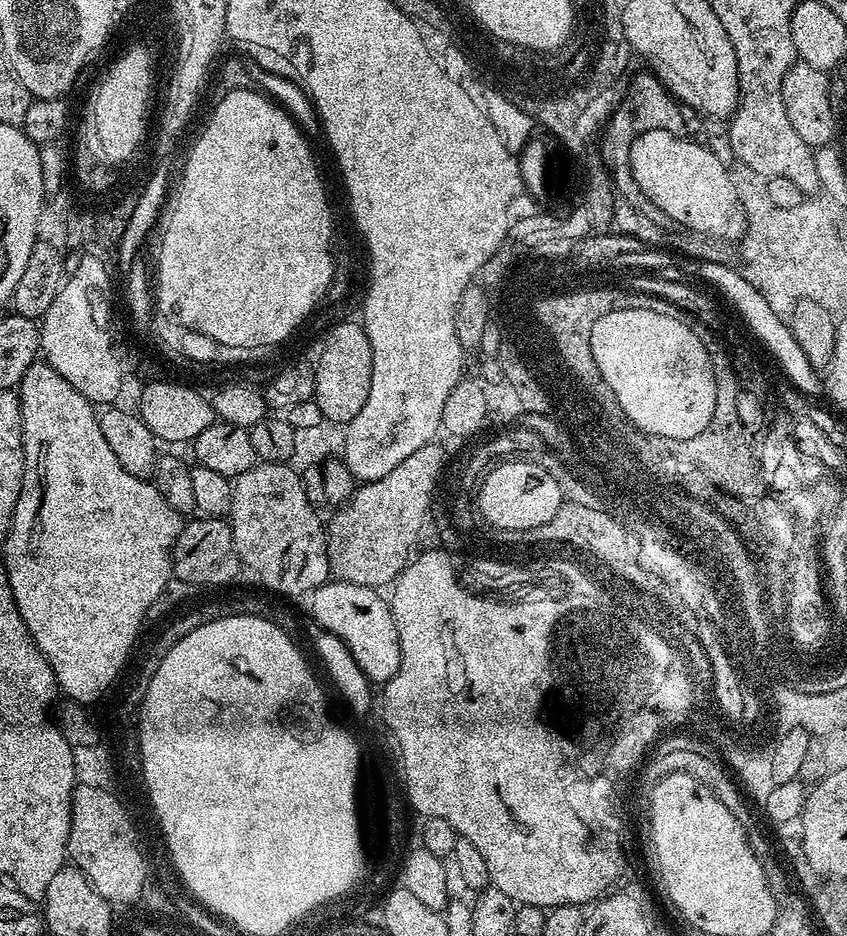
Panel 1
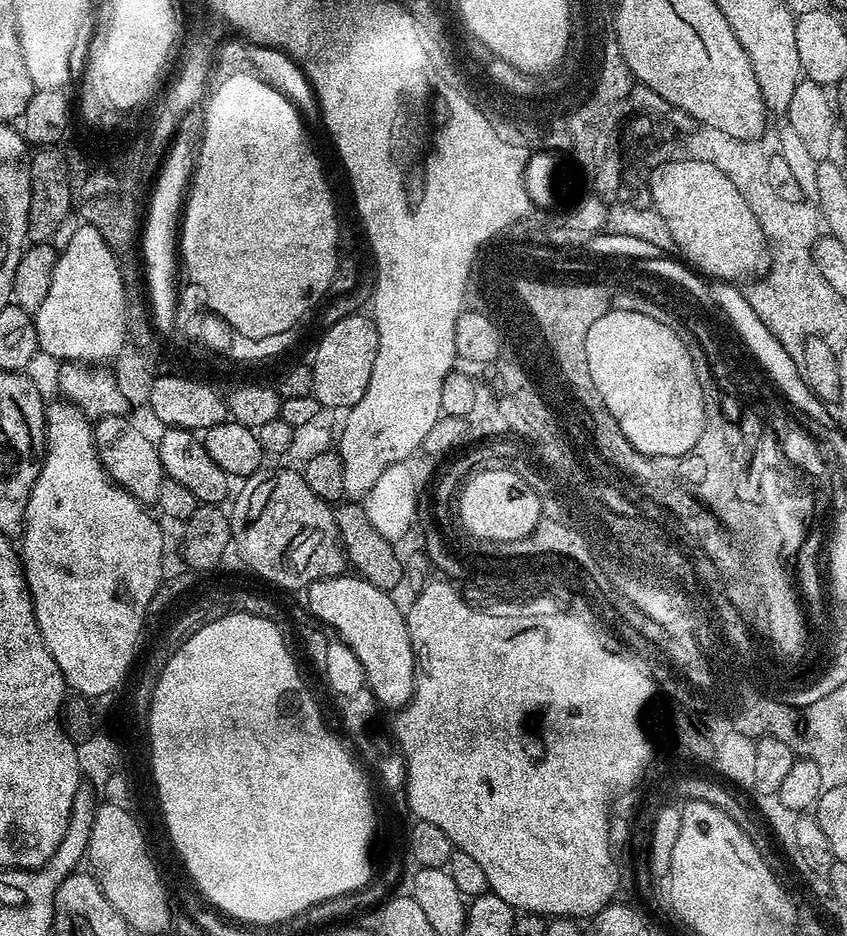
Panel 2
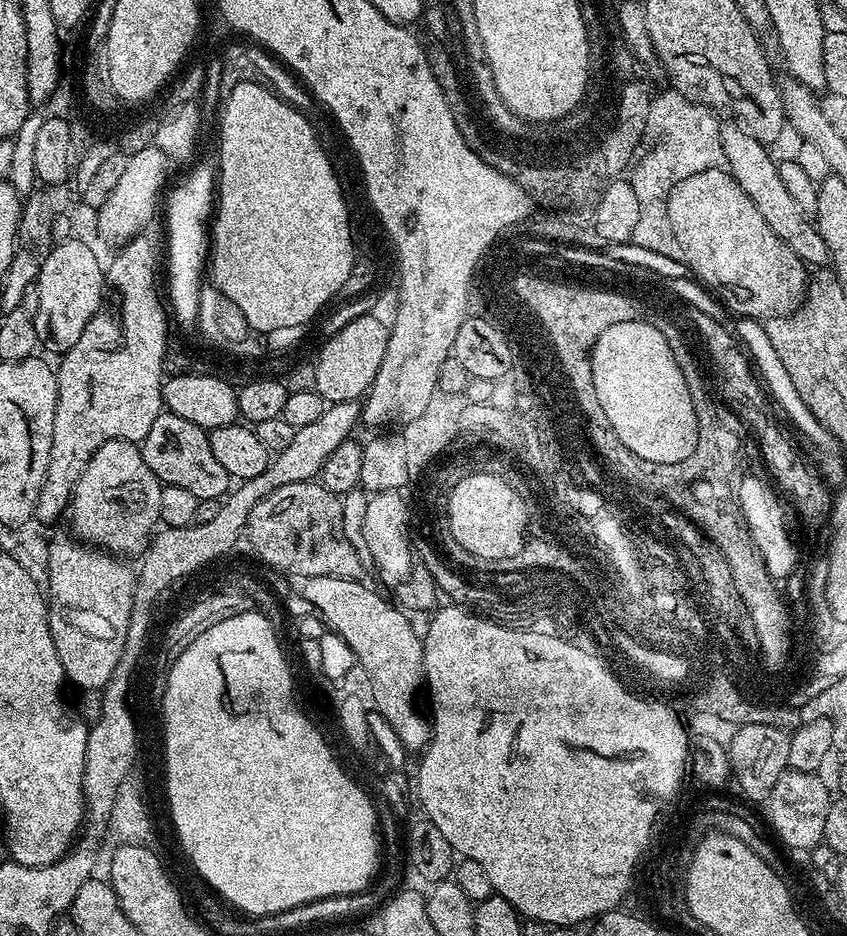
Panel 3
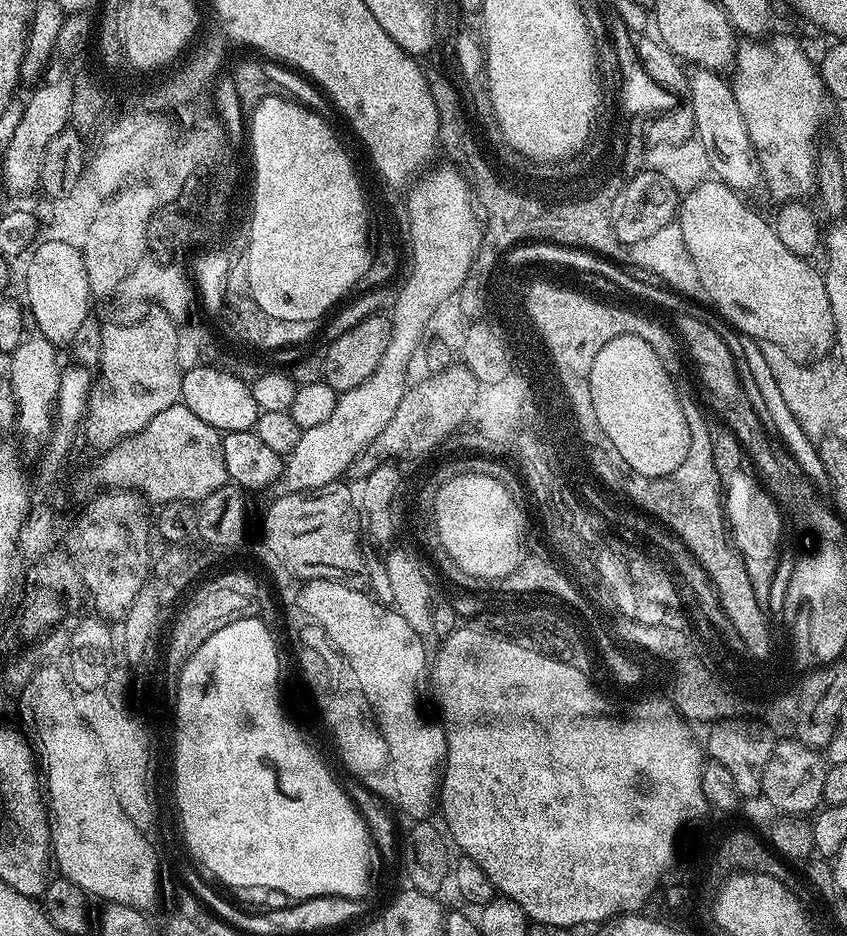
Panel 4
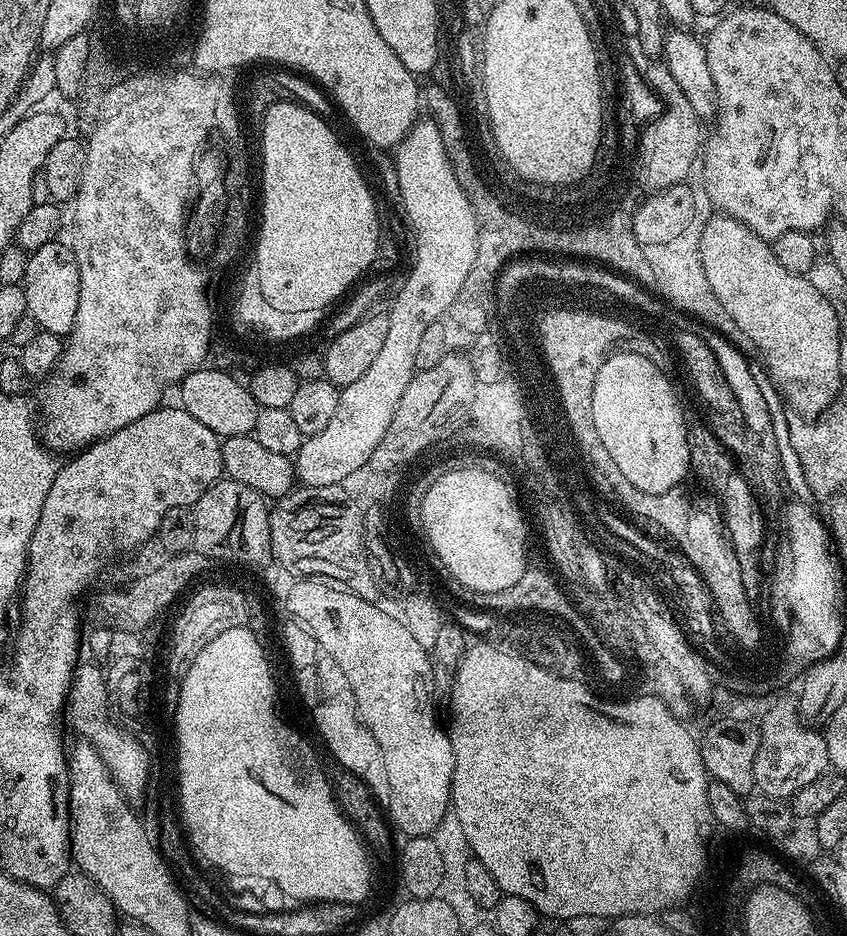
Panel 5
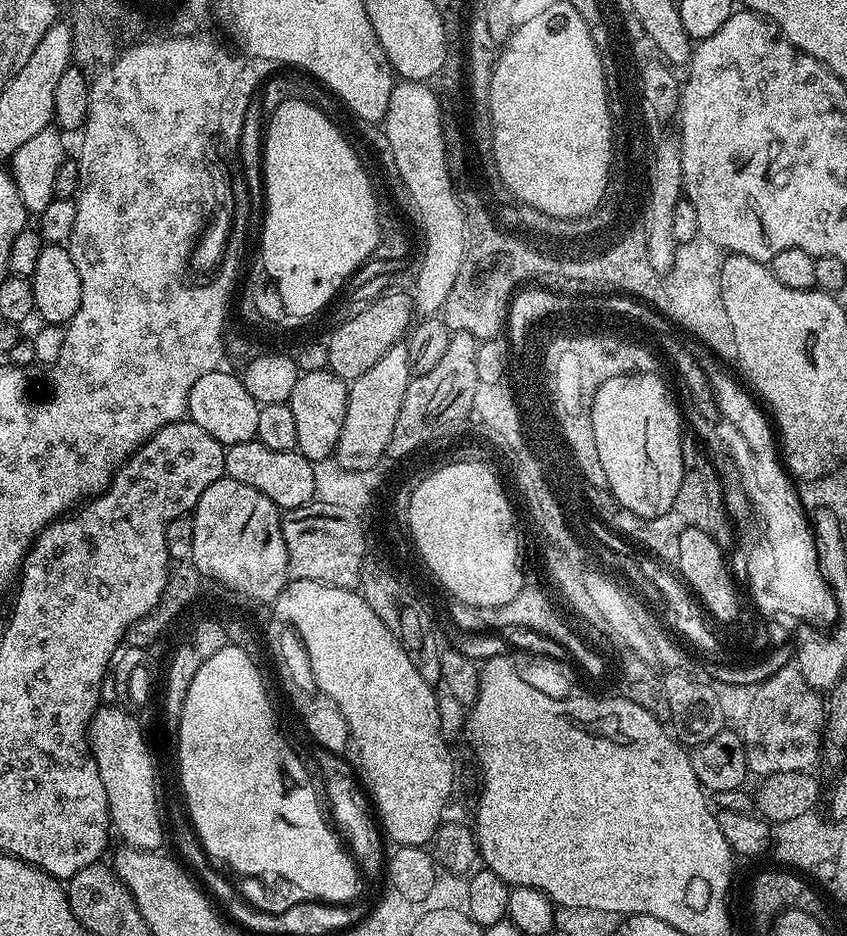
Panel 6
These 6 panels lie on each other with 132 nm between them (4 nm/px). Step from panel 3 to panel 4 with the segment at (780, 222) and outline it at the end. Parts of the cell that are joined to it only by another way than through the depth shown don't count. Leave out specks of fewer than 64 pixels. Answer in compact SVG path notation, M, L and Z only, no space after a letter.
M696 68L689 75L687 95L695 107L697 138L711 153L709 158L711 171L715 179L735 188L741 194L749 194L762 184L760 157L747 130L746 118L742 110L738 110L736 95L731 83L723 80L719 71L710 68Z

